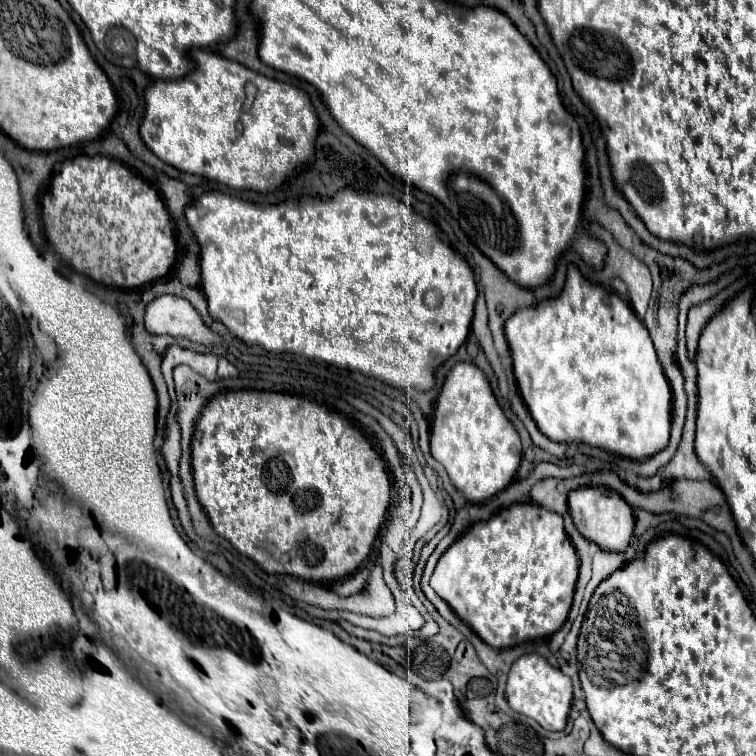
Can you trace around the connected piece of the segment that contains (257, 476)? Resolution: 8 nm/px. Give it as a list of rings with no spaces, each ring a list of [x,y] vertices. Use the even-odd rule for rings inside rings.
[[[229,390],[221,392],[211,402],[207,402],[199,422],[197,430],[193,434],[193,478],[195,478],[195,490],[197,498],[209,516],[209,522],[213,530],[219,536],[225,536],[233,548],[245,556],[249,556],[261,570],[269,574],[291,574],[309,582],[323,582],[323,580],[339,580],[357,570],[357,566],[363,564],[363,560],[369,556],[373,542],[377,538],[377,532],[385,520],[389,502],[391,502],[391,484],[385,470],[383,460],[379,458],[377,450],[371,446],[371,442],[355,428],[345,416],[331,412],[327,406],[317,404],[307,398],[291,396],[282,392],[267,392],[267,390]]]

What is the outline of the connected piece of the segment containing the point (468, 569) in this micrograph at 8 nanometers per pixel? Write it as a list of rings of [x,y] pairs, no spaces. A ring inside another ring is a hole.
[[[535,502],[513,504],[485,522],[473,524],[439,560],[431,588],[469,624],[491,648],[511,648],[527,640],[555,634],[567,620],[573,604],[579,560],[569,536],[563,530],[563,518]]]

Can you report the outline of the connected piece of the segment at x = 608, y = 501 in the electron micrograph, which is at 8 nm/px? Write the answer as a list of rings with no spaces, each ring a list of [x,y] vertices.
[[[577,488],[569,494],[569,512],[577,530],[607,552],[625,552],[633,538],[635,516],[633,508],[613,490],[607,488]]]

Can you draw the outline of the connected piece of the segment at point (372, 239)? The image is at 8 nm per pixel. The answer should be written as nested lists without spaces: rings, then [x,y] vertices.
[[[343,188],[335,194],[335,198],[329,200],[303,198],[283,202],[279,206],[259,206],[253,202],[227,196],[223,192],[207,192],[185,208],[185,218],[201,244],[201,288],[207,296],[209,312],[213,318],[221,320],[237,338],[241,338],[247,344],[257,344],[267,352],[291,352],[327,364],[335,364],[339,368],[359,370],[367,376],[383,380],[389,386],[429,390],[435,386],[437,368],[457,352],[457,348],[465,342],[469,334],[477,300],[477,282],[473,268],[447,242],[447,238],[441,236],[439,226],[425,220],[421,214],[413,212],[405,202],[397,200],[395,196],[359,194],[355,190],[351,192],[351,188]]]

